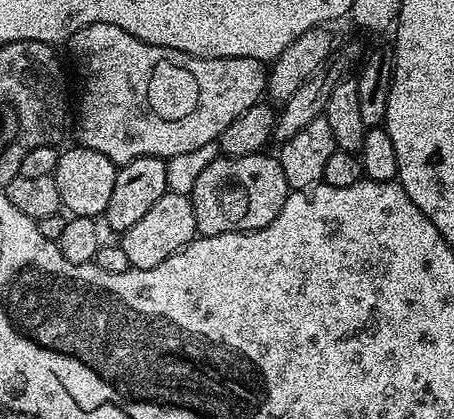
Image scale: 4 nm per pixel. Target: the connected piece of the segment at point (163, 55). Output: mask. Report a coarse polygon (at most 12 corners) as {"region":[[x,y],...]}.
{"region":[[98,22],[79,147],[117,166],[216,144],[268,68]]}

